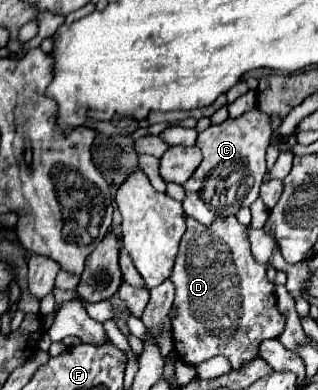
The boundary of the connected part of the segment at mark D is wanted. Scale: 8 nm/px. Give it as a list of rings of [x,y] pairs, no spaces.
[[[185,216],[187,230],[181,238],[179,254],[171,272],[171,282],[175,284],[173,308],[177,316],[173,318],[173,342],[175,352],[185,364],[197,366],[213,356],[225,356],[233,370],[249,364],[249,360],[259,358],[259,344],[267,338],[279,338],[285,328],[285,316],[277,310],[277,298],[273,284],[267,280],[267,264],[255,262],[249,240],[245,236],[245,226],[237,222],[235,216],[217,218],[209,228],[197,224],[191,216]]]

